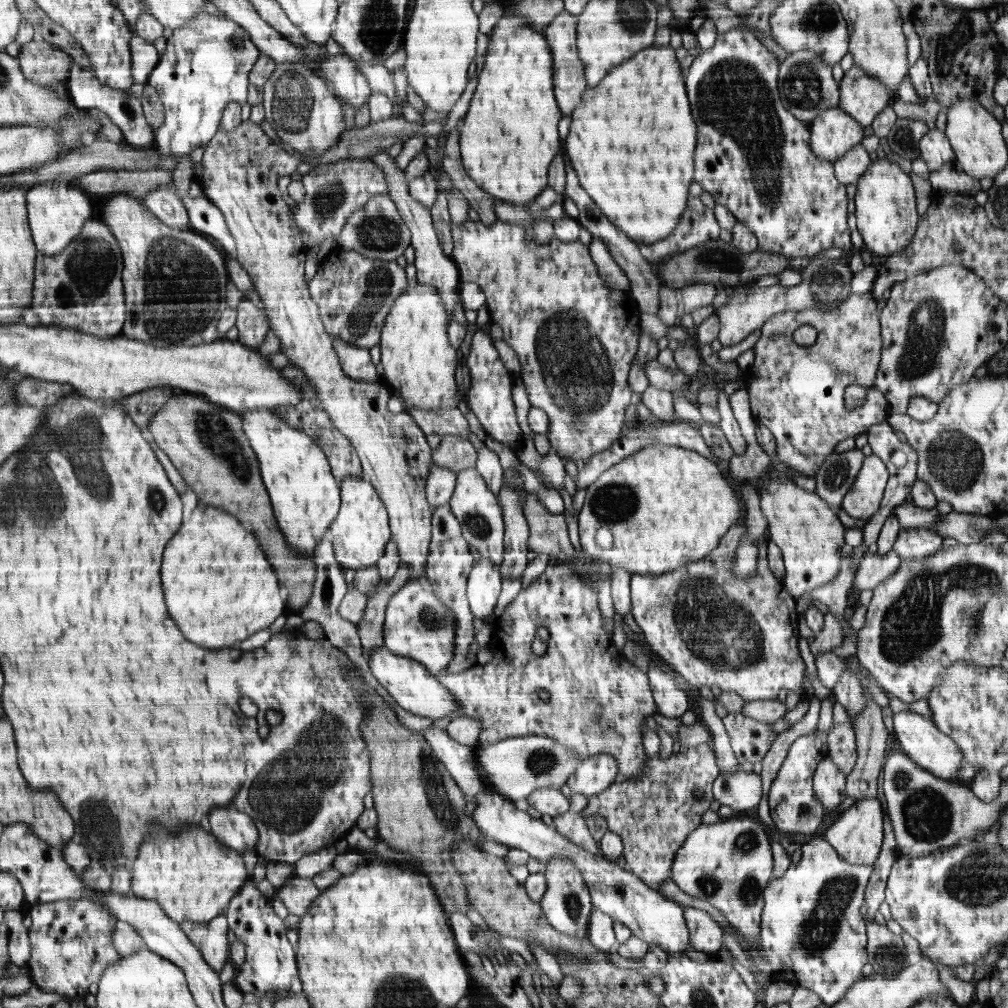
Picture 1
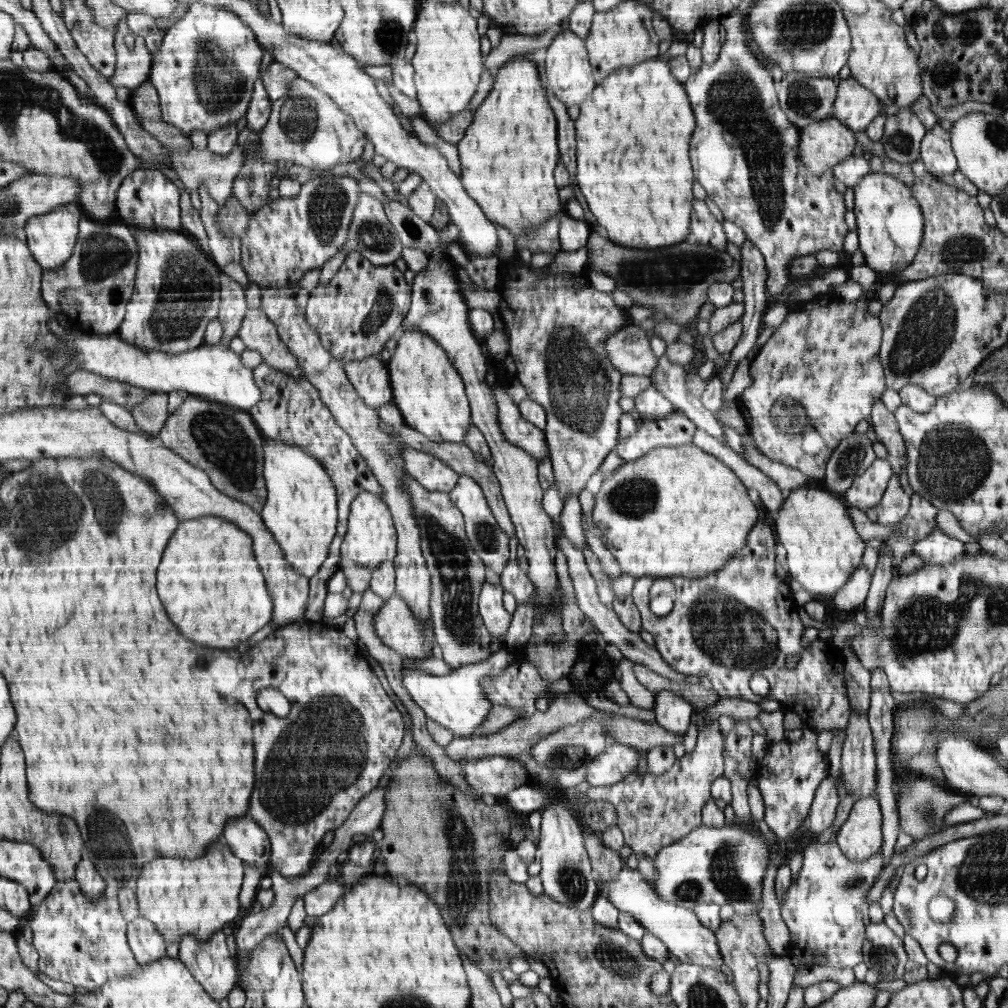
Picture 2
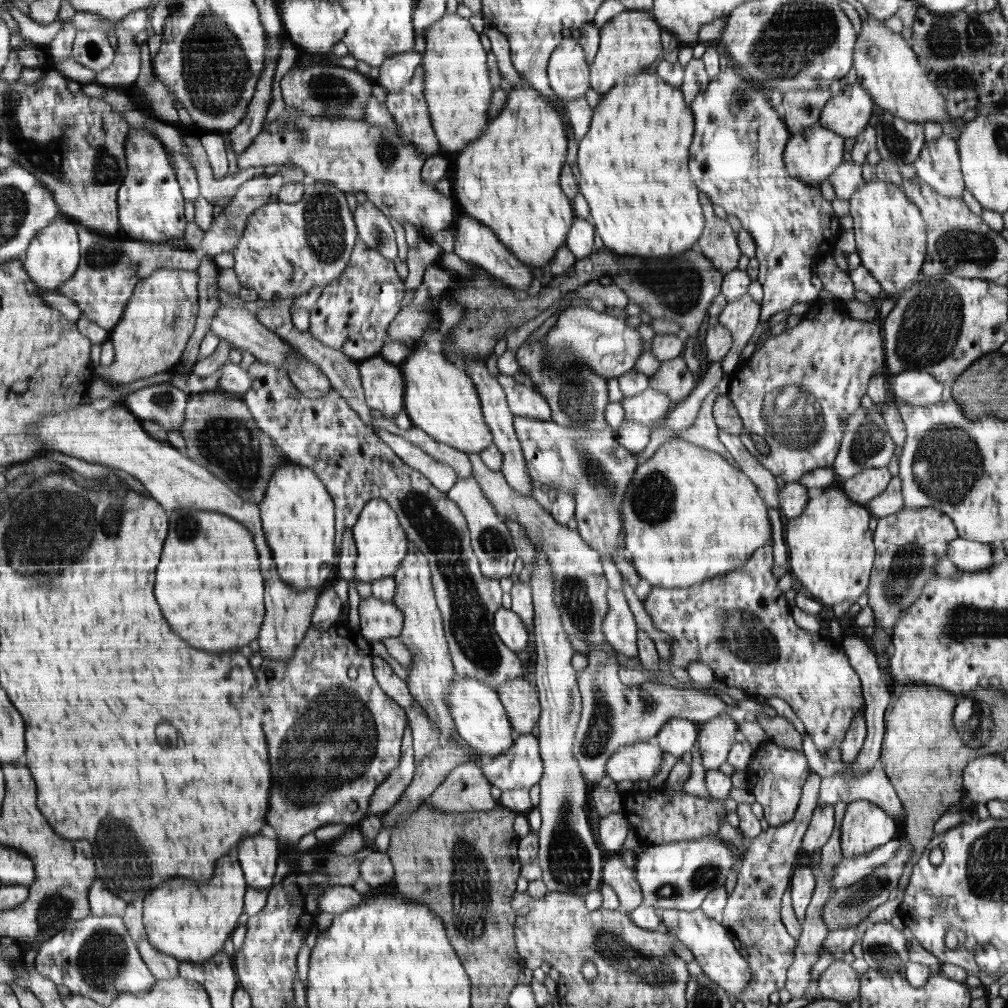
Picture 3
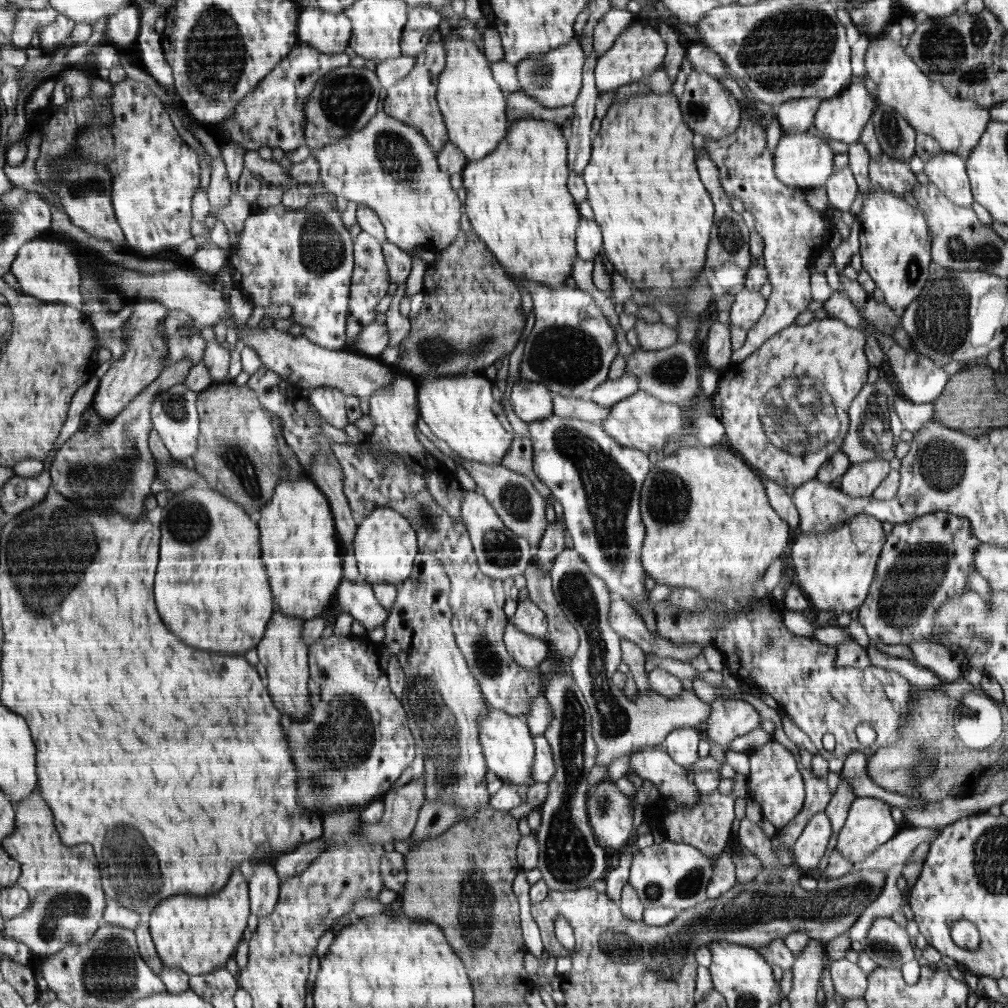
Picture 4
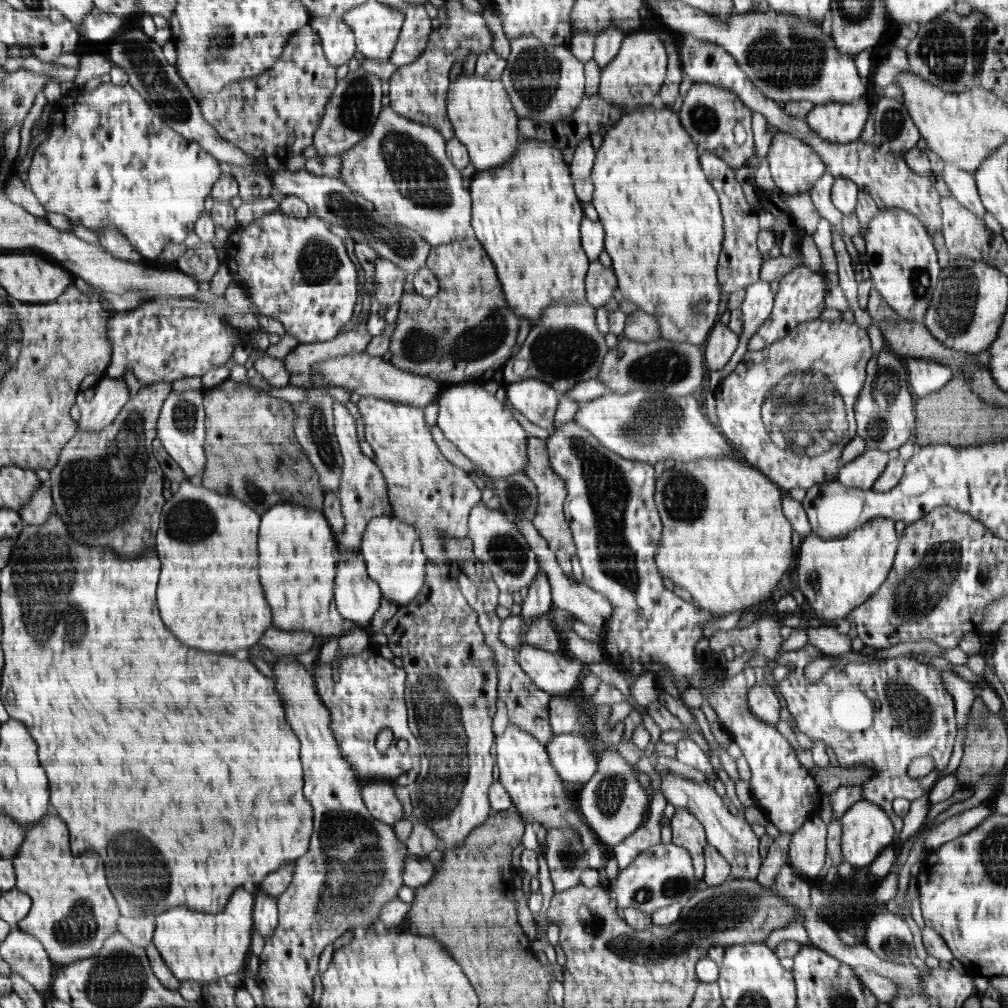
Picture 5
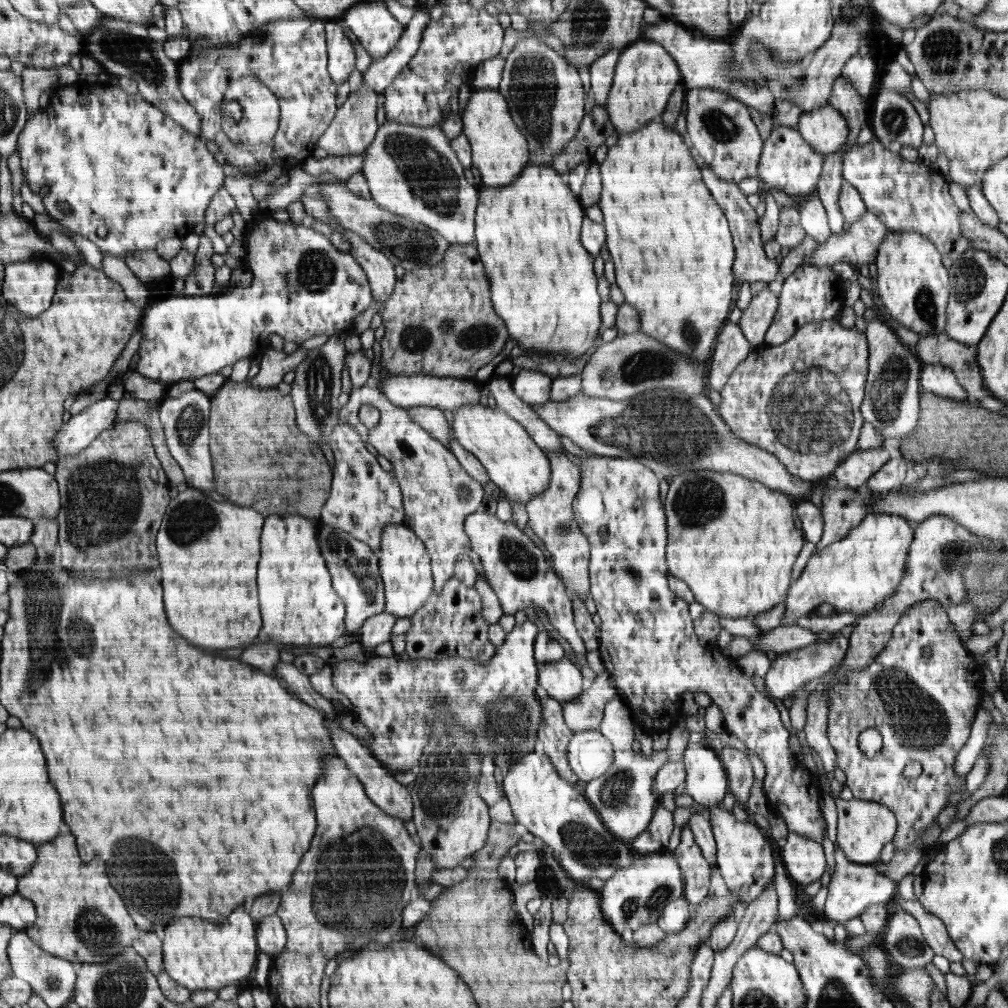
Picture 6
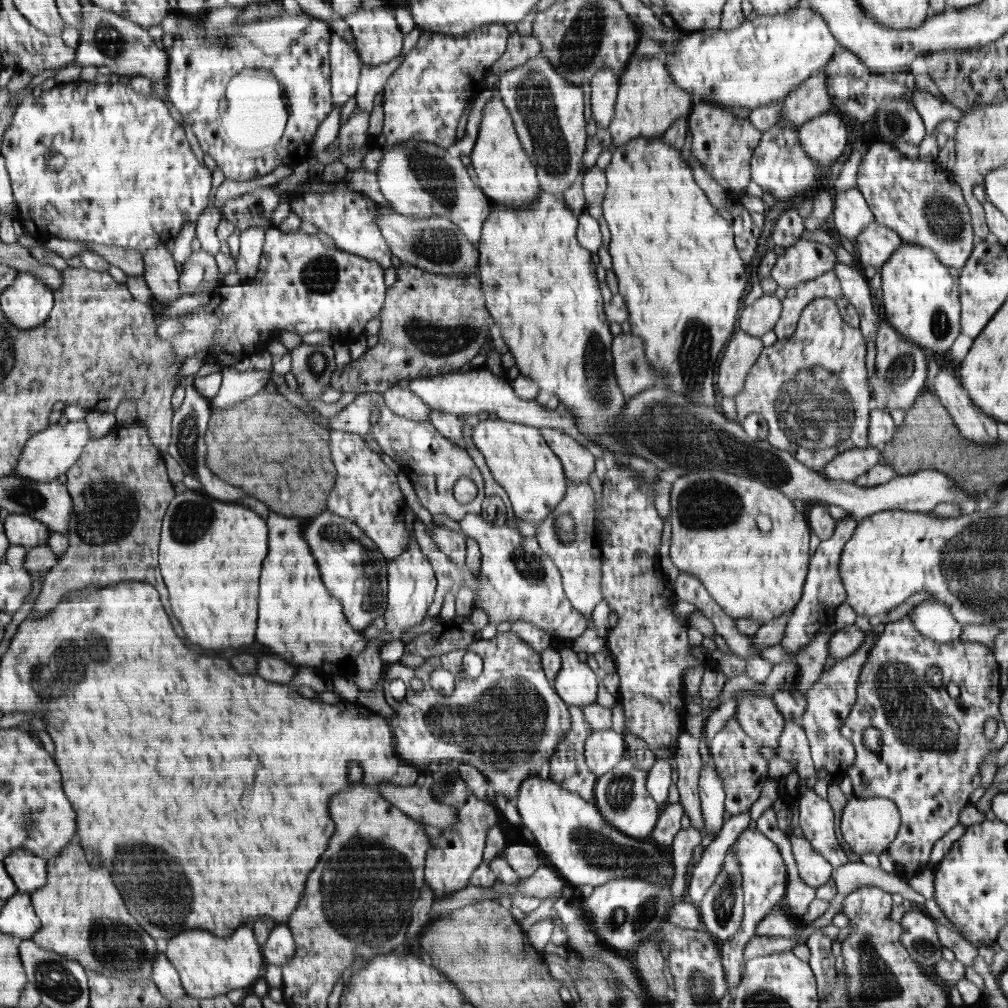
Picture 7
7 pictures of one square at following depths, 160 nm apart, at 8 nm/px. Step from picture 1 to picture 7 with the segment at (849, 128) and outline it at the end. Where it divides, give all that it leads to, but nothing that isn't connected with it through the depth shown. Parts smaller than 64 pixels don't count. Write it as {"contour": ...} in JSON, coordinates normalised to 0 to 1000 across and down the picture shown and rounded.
{"contour":[[[770,124],[755,130],[755,138],[745,157],[745,180],[756,187],[756,190],[765,192],[771,198],[780,198],[804,187],[816,174],[813,166],[798,151],[790,127]]]}

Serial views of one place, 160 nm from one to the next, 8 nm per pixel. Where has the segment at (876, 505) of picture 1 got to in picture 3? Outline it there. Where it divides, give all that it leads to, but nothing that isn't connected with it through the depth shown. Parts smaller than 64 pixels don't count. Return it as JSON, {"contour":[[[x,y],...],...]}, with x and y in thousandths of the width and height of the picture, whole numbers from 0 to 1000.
{"contour":[[[881,463],[860,464],[836,477],[834,484],[844,497],[858,502],[860,498],[877,488],[884,474]]]}

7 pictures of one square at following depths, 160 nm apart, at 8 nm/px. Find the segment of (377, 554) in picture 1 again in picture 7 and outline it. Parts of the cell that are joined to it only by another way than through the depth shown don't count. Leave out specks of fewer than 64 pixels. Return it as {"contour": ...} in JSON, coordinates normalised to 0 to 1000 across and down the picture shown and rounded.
{"contour":[[[413,535],[407,536],[402,546],[404,547],[387,555],[385,602],[383,609],[379,611],[383,626],[393,631],[405,623],[415,621],[422,614],[423,606],[431,595],[431,585],[433,585],[431,565]]]}

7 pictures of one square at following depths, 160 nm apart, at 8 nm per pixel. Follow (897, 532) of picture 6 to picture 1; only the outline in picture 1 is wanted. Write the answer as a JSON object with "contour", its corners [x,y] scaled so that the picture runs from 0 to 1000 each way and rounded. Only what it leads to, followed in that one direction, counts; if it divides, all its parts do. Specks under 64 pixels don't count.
{"contour":[[[760,473],[753,477],[755,507],[761,516],[766,536],[774,544],[779,560],[777,583],[788,594],[807,583],[822,578],[830,569],[835,554],[833,544],[837,537],[837,522],[826,503],[810,489],[796,485],[782,474]]]}

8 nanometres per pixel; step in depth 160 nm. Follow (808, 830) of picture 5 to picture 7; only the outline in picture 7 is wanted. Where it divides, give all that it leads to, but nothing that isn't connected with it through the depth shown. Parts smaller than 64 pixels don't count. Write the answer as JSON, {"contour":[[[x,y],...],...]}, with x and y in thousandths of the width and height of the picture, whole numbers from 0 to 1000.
{"contour":[[[790,826],[785,829],[784,834],[794,871],[809,882],[819,877],[823,873],[826,859],[808,843],[800,830]]]}

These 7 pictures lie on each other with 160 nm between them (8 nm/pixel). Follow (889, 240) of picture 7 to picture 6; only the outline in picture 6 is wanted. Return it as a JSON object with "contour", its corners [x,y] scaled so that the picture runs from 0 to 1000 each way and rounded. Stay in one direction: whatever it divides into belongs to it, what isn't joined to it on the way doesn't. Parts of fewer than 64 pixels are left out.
{"contour":[[[860,208],[841,228],[824,232],[819,240],[812,241],[808,250],[798,257],[801,261],[794,263],[795,267],[806,262],[810,266],[825,265],[829,260],[841,260],[854,266],[868,260],[871,245],[881,232],[881,226],[865,211]]]}

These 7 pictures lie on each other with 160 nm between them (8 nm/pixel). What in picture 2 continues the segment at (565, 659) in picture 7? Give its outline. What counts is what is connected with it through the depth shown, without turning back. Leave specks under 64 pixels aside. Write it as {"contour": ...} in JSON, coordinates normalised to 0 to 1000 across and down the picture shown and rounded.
{"contour":[[[487,578],[480,579],[476,589],[476,610],[489,633],[502,635],[508,619],[509,609],[506,609],[499,600],[500,583]]]}

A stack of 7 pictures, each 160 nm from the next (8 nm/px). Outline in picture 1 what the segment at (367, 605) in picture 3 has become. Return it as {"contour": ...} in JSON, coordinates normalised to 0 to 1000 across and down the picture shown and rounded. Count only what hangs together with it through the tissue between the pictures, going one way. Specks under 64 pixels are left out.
{"contour":[[[419,568],[415,573],[407,572],[391,588],[382,605],[380,617],[381,641],[398,652],[415,656],[427,669],[440,667],[448,655],[452,643],[451,609],[430,586],[430,578]]]}

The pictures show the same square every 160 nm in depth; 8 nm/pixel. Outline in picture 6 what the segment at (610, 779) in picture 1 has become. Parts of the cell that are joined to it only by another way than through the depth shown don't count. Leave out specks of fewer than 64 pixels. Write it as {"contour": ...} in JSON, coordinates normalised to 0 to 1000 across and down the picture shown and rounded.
{"contour":[[[717,797],[700,801],[701,814],[705,817],[711,837],[711,859],[724,885],[732,889],[736,901],[740,901],[768,873],[766,839],[759,824],[748,816],[735,815]]]}

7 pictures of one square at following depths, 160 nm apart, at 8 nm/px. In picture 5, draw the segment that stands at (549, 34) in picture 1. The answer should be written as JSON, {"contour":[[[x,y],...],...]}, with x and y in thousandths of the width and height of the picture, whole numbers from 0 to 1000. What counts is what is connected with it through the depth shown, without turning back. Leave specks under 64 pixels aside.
{"contour":[[[530,37],[509,38],[507,53],[497,75],[509,106],[516,117],[532,121],[552,121],[570,110],[579,95],[579,65],[561,45],[540,44]]]}

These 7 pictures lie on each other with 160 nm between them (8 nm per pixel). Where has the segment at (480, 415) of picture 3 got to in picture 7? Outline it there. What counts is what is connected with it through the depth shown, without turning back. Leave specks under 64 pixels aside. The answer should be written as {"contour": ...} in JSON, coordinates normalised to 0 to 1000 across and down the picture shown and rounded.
{"contour":[[[479,415],[473,423],[469,423],[468,438],[478,448],[480,456],[490,473],[490,476],[500,484],[508,500],[508,504],[516,516],[527,518],[532,522],[536,520],[552,504],[552,501],[560,494],[563,483],[561,471],[556,455],[542,441],[536,425],[516,420],[506,419],[493,415],[488,417]]]}

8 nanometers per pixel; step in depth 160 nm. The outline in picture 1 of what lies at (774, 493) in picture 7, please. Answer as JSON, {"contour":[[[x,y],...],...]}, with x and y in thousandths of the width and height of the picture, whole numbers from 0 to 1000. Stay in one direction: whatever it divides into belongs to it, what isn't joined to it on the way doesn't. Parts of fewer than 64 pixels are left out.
{"contour":[[[653,439],[632,446],[629,450],[619,454],[617,458],[600,466],[593,473],[593,476],[590,476],[582,483],[578,503],[573,509],[574,534],[579,548],[599,559],[605,560],[608,563],[618,563],[626,570],[656,570],[665,566],[671,566],[672,563],[679,563],[683,559],[688,559],[704,551],[708,544],[712,542],[712,538],[715,538],[716,534],[732,518],[732,514],[736,510],[736,500],[734,500],[734,494],[728,490],[726,482],[714,470],[714,466],[706,458],[696,454],[694,449],[688,448],[688,446],[681,446],[680,444]]]}

